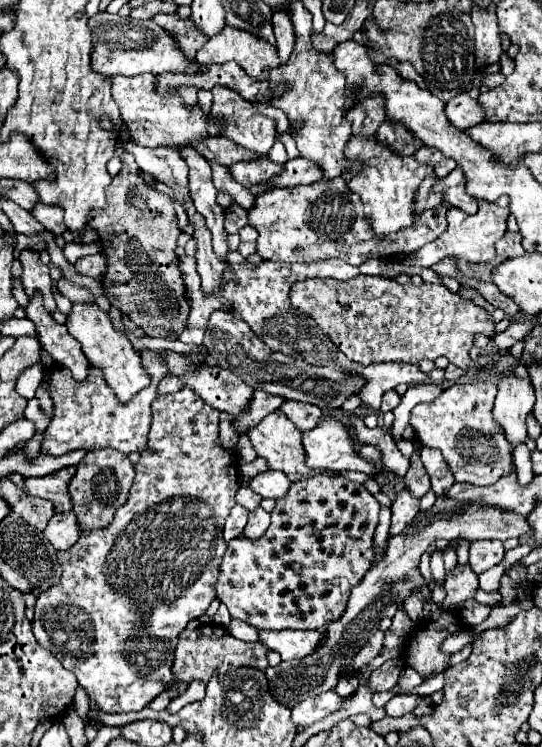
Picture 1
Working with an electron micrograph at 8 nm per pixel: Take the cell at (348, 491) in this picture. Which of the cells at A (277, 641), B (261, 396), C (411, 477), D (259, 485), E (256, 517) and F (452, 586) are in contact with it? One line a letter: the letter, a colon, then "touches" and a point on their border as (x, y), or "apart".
A: touches (291, 629)
B: apart
C: apart
D: touches (286, 494)
E: touches (264, 532)
F: apart

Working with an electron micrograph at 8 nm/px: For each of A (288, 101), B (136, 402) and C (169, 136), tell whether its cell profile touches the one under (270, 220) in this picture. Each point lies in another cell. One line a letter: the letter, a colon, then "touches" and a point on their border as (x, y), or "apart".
A: touches (333, 177)
B: apart
C: apart

